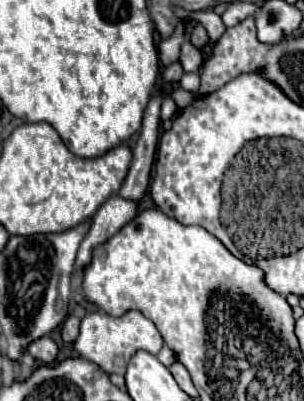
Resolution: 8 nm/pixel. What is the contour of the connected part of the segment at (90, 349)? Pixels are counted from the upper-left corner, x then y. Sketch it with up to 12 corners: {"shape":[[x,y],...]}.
{"shape":[[139,311],[81,319],[73,349],[105,373],[125,375],[139,349],[163,347]]}

